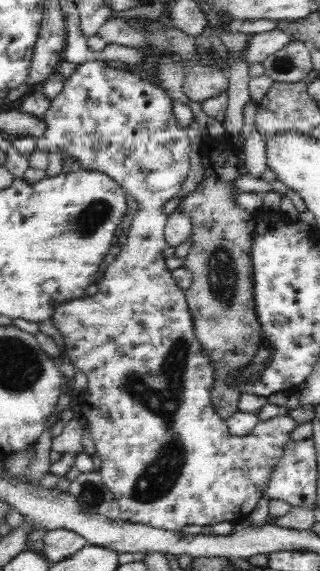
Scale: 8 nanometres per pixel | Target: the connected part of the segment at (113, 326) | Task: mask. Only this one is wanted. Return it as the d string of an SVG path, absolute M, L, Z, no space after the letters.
M94 59L76 65L74 72L65 79L62 91L50 101L51 105L44 112L44 116L42 116L46 129L37 138L36 148L40 152L47 154L60 152L62 157L70 157L70 159L74 159L74 165L80 170L105 173L110 179L116 181L126 194L134 197L138 201L138 205L141 206L132 220L126 245L121 248L119 255L105 269L104 275L98 283L97 292L94 295L85 294L78 299L58 303L58 306L54 307L54 314L50 317L50 321L52 321L52 325L56 330L62 334L65 353L70 361L78 371L82 371L88 377L88 388L78 394L78 399L82 415L87 418L86 421L90 422L98 456L102 458L102 464L98 473L102 478L102 482L106 484L106 487L110 489L119 503L120 518L128 523L136 523L172 532L181 532L188 525L212 526L216 523L222 523L222 521L238 523L248 518L254 506L257 505L260 495L266 492L272 471L278 466L282 455L287 451L291 433L297 428L298 423L289 415L282 413L277 417L268 419L268 421L259 421L258 425L254 427L254 431L245 436L235 436L229 432L227 422L213 411L210 391L212 389L212 381L214 381L214 377L212 377L214 375L214 367L210 362L210 358L202 351L201 343L194 336L193 319L188 309L188 302L186 302L185 290L178 287L171 275L171 271L164 267L164 259L162 259L162 249L167 247L164 241L164 231L168 214L164 212L161 206L178 193L178 189L180 189L186 177L190 175L191 138L174 117L173 99L168 97L168 94L166 95L160 87L154 87L150 81L140 79L134 73L126 73L126 71L122 71L122 68L110 67L108 62Z

